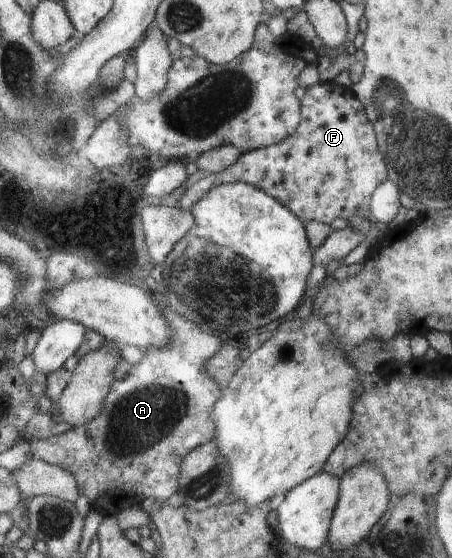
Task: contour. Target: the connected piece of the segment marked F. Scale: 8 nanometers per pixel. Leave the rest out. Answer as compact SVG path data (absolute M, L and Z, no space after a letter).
M334 80L323 81L306 88L305 94L300 100L300 113L299 126L291 136L279 144L242 152L239 160L233 166L229 166L227 170L223 170L219 174L211 174L203 180L199 179L198 182L195 182L181 196L176 207L190 210L195 202L199 202L203 196L207 196L207 192L213 186L244 182L259 188L271 198L279 200L302 223L319 221L330 225L337 218L349 221L353 216L372 220L371 212L369 212L371 195L378 185L388 180L388 176L382 152L379 150L376 132L367 118L363 103L359 102L350 87L339 85Z

